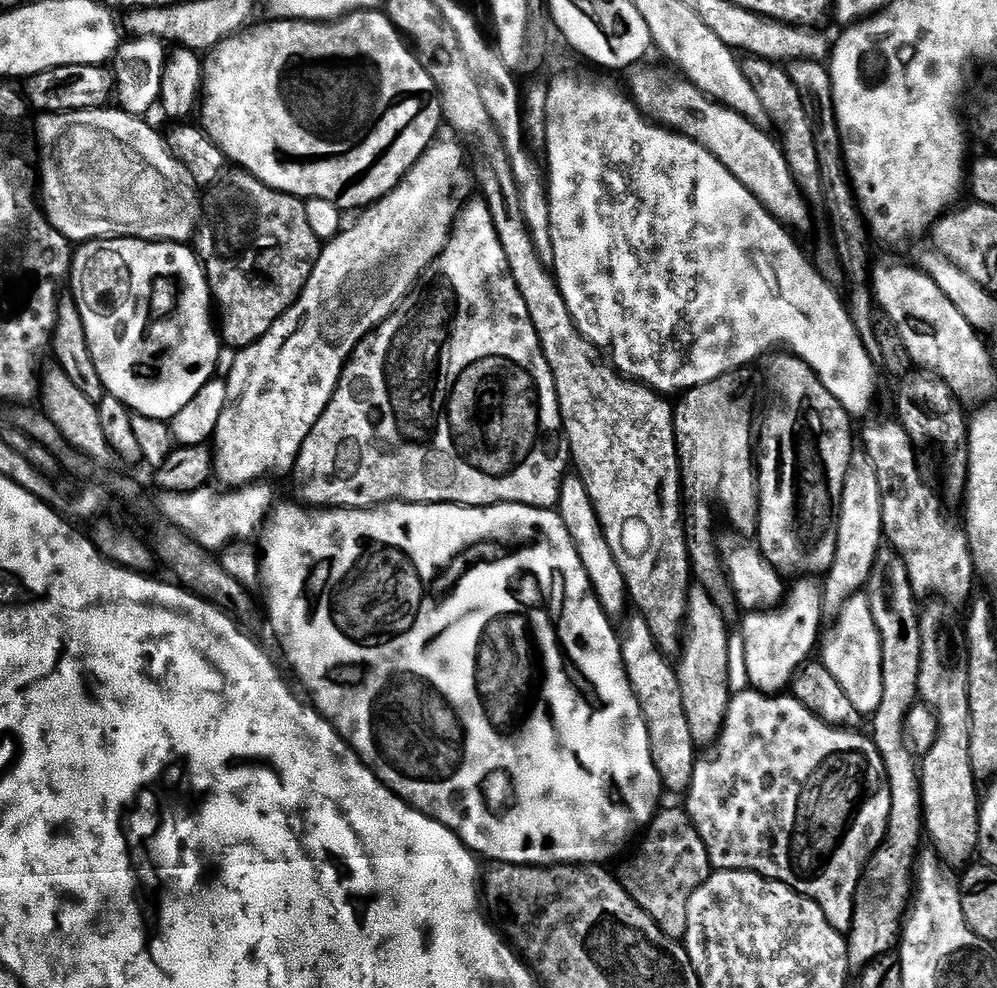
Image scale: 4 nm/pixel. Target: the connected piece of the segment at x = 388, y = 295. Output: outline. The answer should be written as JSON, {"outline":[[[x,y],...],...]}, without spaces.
{"outline":[[[433,143],[432,147],[427,148],[420,156],[420,160],[408,173],[405,174],[400,185],[393,192],[389,192],[381,200],[377,200],[367,210],[361,211],[360,216],[352,225],[345,227],[333,240],[327,241],[321,247],[320,257],[316,260],[314,270],[310,274],[310,278],[306,282],[306,286],[302,290],[302,294],[294,302],[294,306],[290,306],[290,310],[286,310],[286,314],[282,314],[282,318],[278,318],[278,322],[274,322],[274,326],[270,326],[268,333],[264,335],[258,342],[254,342],[248,348],[239,349],[235,353],[236,361],[232,364],[232,373],[226,376],[228,386],[228,399],[230,406],[224,408],[222,418],[218,420],[216,427],[216,435],[214,437],[214,472],[220,476],[221,485],[224,486],[243,486],[255,482],[263,481],[274,472],[291,473],[296,467],[296,459],[302,450],[302,442],[306,442],[306,438],[310,434],[310,430],[314,430],[314,426],[322,418],[322,414],[328,408],[328,403],[334,398],[336,388],[340,385],[340,379],[344,374],[344,368],[347,367],[352,355],[355,354],[356,348],[363,340],[367,340],[380,325],[384,324],[391,316],[401,307],[400,304],[412,291],[416,288],[416,283],[420,280],[420,275],[427,270],[428,267],[435,265],[440,257],[444,255],[449,243],[450,237],[454,232],[454,225],[457,223],[458,217],[461,215],[462,207],[460,203],[468,196],[468,172],[464,169],[464,152],[456,144],[440,144]]]}

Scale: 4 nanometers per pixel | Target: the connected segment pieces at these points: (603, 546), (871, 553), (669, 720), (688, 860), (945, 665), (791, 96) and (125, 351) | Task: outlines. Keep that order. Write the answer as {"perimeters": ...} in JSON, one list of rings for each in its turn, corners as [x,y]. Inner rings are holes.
{"perimeters":[[[[565,475],[560,487],[558,511],[578,550],[578,558],[582,558],[582,566],[586,570],[593,591],[600,599],[605,614],[610,618],[617,618],[616,616],[620,615],[623,617],[624,607],[629,607],[630,604],[628,587],[622,578],[622,570],[618,570],[618,562],[614,562],[614,553],[610,551],[610,542],[606,542],[606,534],[598,522],[594,502],[590,502],[590,490],[586,490],[586,482],[582,482],[580,475]]],[[[865,450],[853,451],[843,486],[838,546],[835,547],[834,562],[831,563],[822,584],[824,609],[827,613],[837,613],[844,602],[867,587],[872,576],[874,558],[884,540],[881,502],[881,484],[873,460]]],[[[633,614],[627,617],[628,625],[622,628],[620,653],[624,668],[628,671],[628,681],[640,703],[644,720],[648,723],[648,733],[652,742],[652,757],[660,774],[663,787],[680,796],[687,793],[694,778],[694,766],[698,759],[698,746],[690,734],[686,720],[686,709],[682,707],[682,686],[678,686],[678,674],[673,661],[660,651],[656,638],[643,616]]],[[[683,808],[661,809],[652,823],[649,825],[649,832],[645,835],[643,842],[636,856],[630,861],[626,868],[620,873],[620,881],[624,889],[654,918],[654,922],[671,940],[683,941],[686,934],[686,917],[690,910],[690,898],[693,892],[709,879],[712,873],[712,867],[709,862],[709,855],[706,853],[705,843],[702,842],[701,835],[697,828],[693,826],[687,811]]],[[[932,598],[920,608],[922,630],[922,664],[918,670],[919,699],[931,708],[936,716],[940,732],[934,746],[919,761],[920,797],[924,803],[924,822],[927,835],[936,843],[935,849],[949,865],[967,865],[971,856],[977,855],[980,846],[981,793],[976,793],[978,774],[972,769],[970,740],[972,738],[972,714],[970,708],[970,666],[968,665],[968,633],[962,616],[956,613],[957,605],[943,598]]],[[[745,55],[739,61],[747,82],[757,92],[758,101],[764,107],[767,119],[780,130],[784,157],[794,174],[794,178],[800,184],[809,201],[815,202],[821,199],[820,174],[822,171],[822,156],[818,152],[816,139],[814,138],[814,126],[806,106],[802,102],[802,94],[798,94],[798,86],[794,86],[792,79],[788,77],[787,67],[779,63],[763,60],[762,57]]],[[[134,238],[90,240],[81,243],[75,249],[72,258],[71,284],[70,294],[76,299],[78,314],[82,314],[82,326],[86,326],[86,342],[90,346],[94,366],[98,366],[98,378],[102,378],[104,391],[107,395],[121,400],[126,407],[132,409],[135,415],[170,422],[176,417],[178,410],[182,410],[182,406],[186,406],[186,402],[190,402],[190,398],[194,398],[198,390],[202,390],[202,386],[206,386],[206,382],[217,375],[216,363],[220,360],[222,336],[214,323],[212,288],[208,285],[208,275],[204,272],[199,255],[188,244],[174,244],[163,240],[135,240]]]]}

